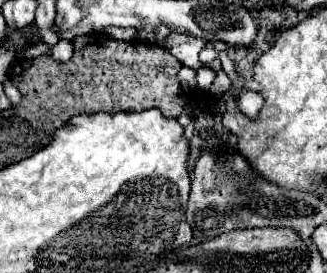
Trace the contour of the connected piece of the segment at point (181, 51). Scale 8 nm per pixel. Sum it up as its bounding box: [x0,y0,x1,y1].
[162,33,206,69]

